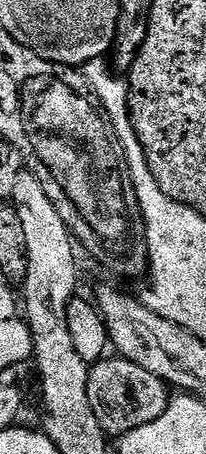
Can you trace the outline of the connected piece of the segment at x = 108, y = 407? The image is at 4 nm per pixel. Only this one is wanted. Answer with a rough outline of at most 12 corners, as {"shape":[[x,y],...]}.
{"shape":[[122,358],[88,367],[89,406],[108,437],[159,418],[169,385]]}

